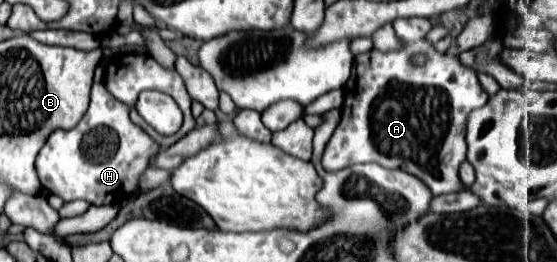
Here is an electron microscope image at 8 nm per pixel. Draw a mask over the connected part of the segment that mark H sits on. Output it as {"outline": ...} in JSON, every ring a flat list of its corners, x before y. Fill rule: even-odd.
{"outline":[[93,83,91,103,73,129,51,133,37,157,37,173,47,191,65,201,85,199,91,205,119,203,121,197,135,193,139,173,149,167,149,159,159,145,143,129,131,123,129,107,111,97,103,83]]}

